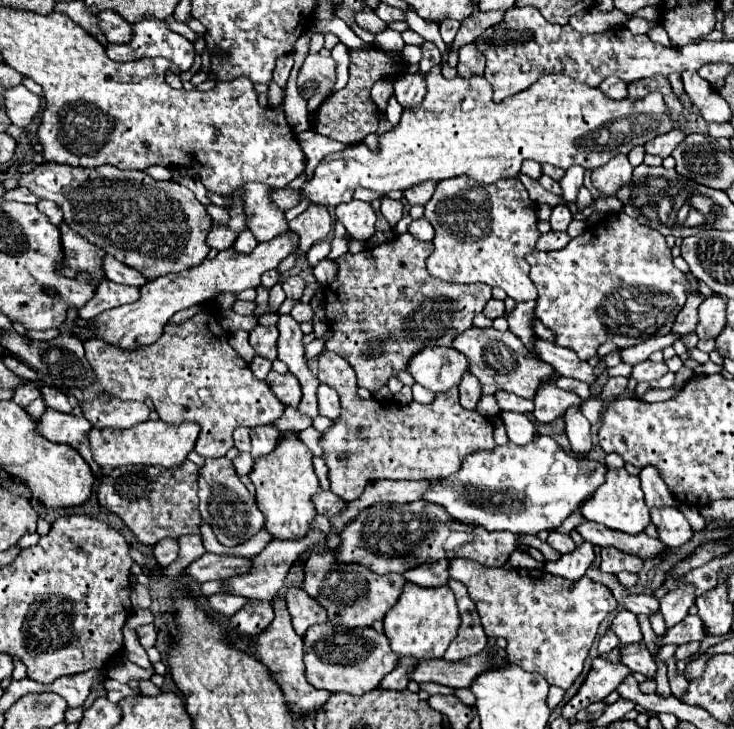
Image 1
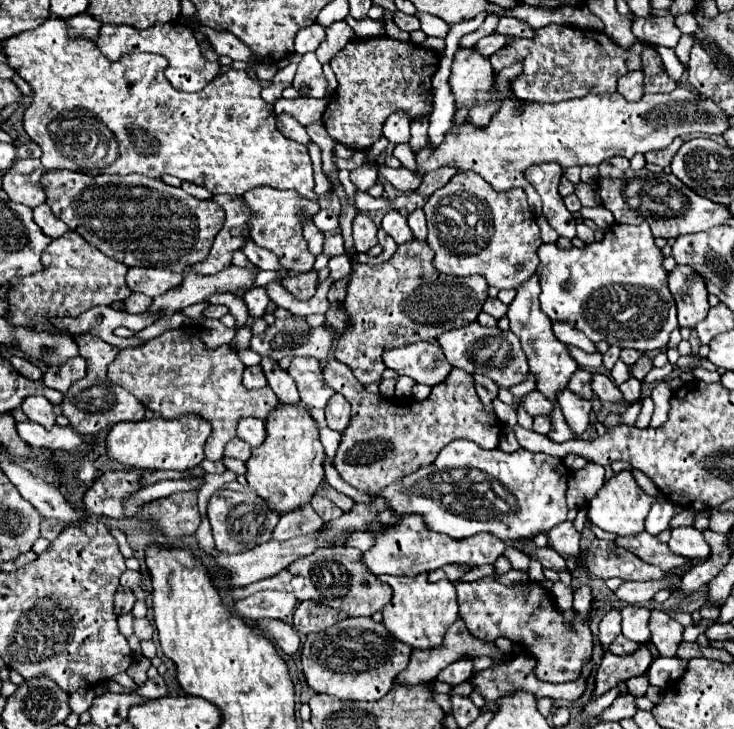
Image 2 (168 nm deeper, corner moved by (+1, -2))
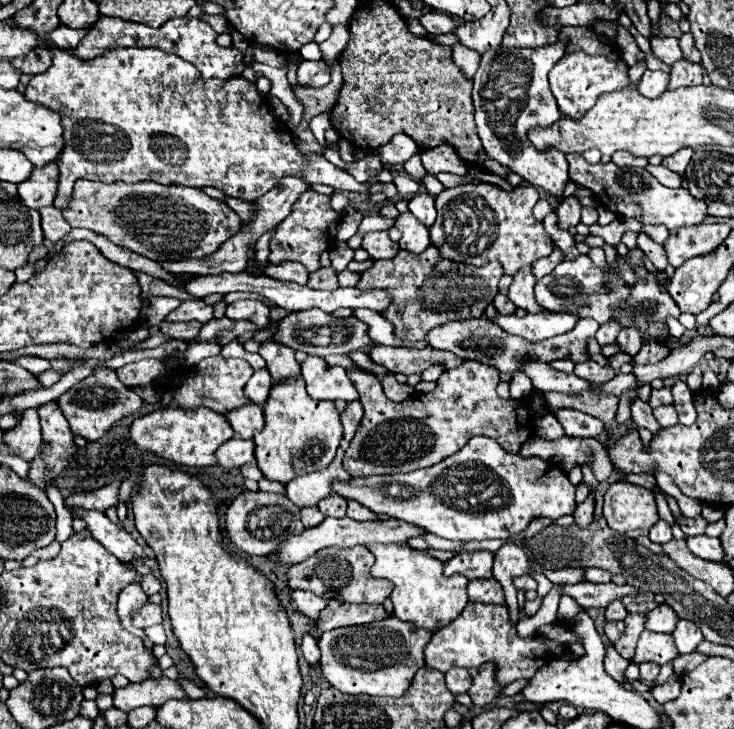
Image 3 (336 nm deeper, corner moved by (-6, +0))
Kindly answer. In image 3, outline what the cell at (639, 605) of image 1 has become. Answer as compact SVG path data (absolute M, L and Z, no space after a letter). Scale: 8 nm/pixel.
M685 619L679 621L679 627L673 631L673 637L675 637L675 645L679 647L679 653L693 653L697 645L703 641L701 629Z

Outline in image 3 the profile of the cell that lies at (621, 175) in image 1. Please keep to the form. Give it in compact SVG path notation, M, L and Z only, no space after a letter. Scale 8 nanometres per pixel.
M617 151L615 155L613 155L613 163L615 165L619 165L619 167L645 167L647 165L647 159L645 157L635 157L635 155L631 155L631 153L627 153L627 151Z

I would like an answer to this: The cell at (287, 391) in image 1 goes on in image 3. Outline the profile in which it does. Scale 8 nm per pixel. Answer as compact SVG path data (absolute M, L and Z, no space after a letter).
M263 341L257 351L265 361L273 381L283 381L299 375L299 363L295 361L295 351L277 341Z

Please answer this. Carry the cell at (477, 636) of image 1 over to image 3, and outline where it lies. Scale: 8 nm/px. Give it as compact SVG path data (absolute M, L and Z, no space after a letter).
M451 669L445 673L445 679L447 679L447 689L453 693L453 695L459 695L459 693L467 693L467 689L471 687L471 675L467 673L467 669Z

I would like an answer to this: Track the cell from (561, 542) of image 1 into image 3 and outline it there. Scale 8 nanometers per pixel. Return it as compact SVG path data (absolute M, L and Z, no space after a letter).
M587 497L583 503L577 505L575 509L575 523L579 527L587 527L593 521L593 509L595 509L595 499Z

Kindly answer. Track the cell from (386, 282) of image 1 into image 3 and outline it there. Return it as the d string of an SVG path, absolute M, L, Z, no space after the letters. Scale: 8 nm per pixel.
M429 247L423 255L411 255L409 251L399 251L395 259L375 261L371 269L361 275L357 283L359 289L385 289L395 295L395 307L387 311L387 319L395 325L395 335L401 339L419 341L425 335L443 323L455 319L483 317L485 307L497 295L499 279L503 277L503 267L493 261L483 267L473 267L465 263L455 263L443 259L437 247Z

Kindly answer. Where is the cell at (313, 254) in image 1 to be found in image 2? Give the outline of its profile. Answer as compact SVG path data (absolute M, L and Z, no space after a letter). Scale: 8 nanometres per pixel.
M336 231L336 233L328 233L328 235L326 235L322 253L324 253L324 255L330 255L330 257L344 253L344 239L342 239L342 235L340 235L338 231Z

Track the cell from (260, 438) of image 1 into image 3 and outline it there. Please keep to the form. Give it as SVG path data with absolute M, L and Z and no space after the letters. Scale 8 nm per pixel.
M243 405L227 411L227 419L235 429L235 435L243 439L253 439L253 433L263 429L263 411L259 405Z

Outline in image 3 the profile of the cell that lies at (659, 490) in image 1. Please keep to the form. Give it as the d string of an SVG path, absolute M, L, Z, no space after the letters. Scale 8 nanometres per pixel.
M661 519L659 523L655 523L655 527L651 527L651 531L649 531L649 535L647 535L653 543L667 543L667 541L671 541L671 527Z

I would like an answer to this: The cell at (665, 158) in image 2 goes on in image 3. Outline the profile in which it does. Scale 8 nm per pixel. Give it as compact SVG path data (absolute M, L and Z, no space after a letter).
M683 149L683 151L677 151L675 155L671 155L671 157L663 157L663 163L661 165L665 165L667 169L671 169L671 171L675 171L677 175L685 175L685 169L687 169L687 165L689 165L689 159L691 159L691 155L693 155L693 149Z

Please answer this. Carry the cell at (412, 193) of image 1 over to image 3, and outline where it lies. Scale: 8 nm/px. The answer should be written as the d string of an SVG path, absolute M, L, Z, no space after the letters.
M457 43L457 45L453 47L453 59L455 59L455 63L461 65L461 71L465 71L467 77L473 77L475 71L477 71L477 67L479 67L481 55L479 55L477 51L467 49L465 45Z

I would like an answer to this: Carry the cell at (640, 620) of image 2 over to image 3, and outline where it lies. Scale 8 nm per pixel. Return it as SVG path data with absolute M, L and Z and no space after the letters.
M657 605L647 613L647 629L657 633L673 633L679 621L679 615L669 605Z

